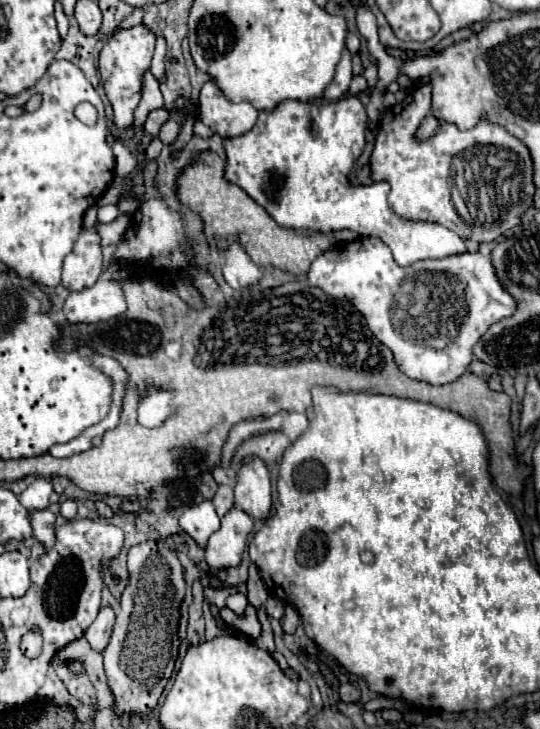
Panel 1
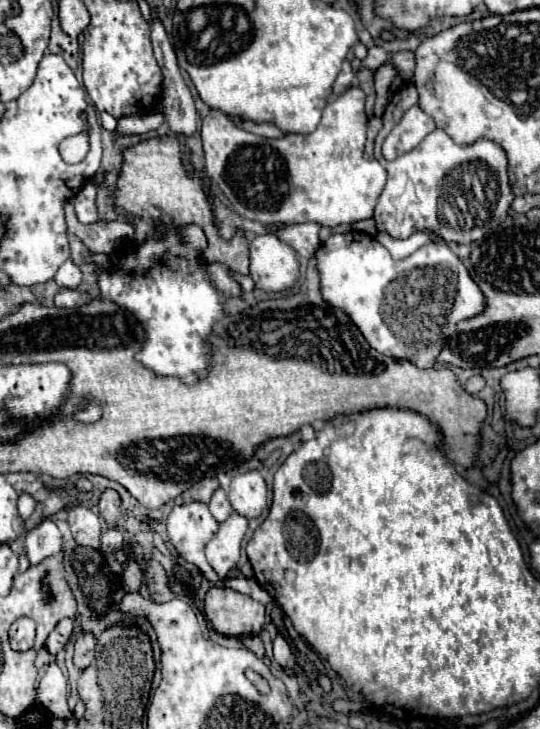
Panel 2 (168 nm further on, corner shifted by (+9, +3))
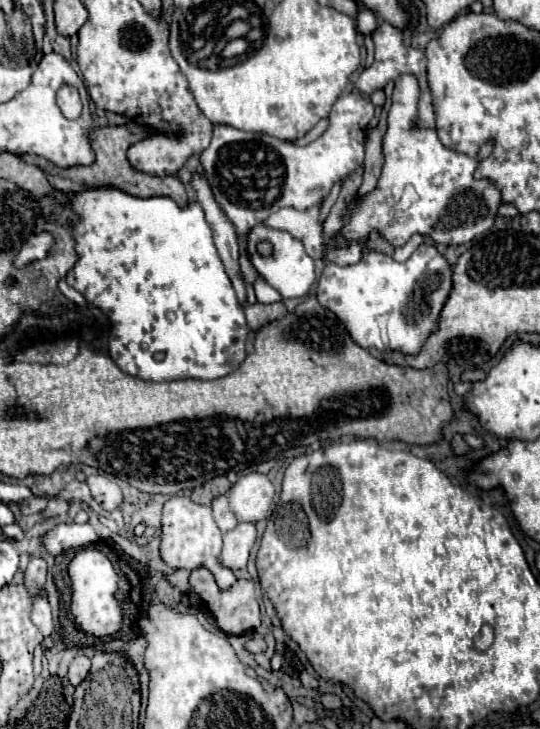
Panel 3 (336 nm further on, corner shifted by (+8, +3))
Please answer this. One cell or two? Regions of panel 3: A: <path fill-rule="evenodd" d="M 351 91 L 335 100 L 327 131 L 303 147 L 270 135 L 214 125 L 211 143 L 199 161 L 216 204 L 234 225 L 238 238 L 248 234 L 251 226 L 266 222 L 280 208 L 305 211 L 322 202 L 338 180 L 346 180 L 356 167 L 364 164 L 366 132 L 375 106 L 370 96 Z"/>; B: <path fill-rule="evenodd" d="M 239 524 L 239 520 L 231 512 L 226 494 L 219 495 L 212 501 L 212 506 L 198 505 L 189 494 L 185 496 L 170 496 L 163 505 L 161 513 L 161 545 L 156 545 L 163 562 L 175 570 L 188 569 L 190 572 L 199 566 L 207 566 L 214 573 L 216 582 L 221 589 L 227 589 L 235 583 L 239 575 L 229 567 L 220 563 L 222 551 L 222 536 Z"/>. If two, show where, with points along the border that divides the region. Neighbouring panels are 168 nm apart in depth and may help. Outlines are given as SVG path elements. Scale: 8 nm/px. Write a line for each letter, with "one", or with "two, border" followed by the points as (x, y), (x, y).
A: one
B: two, border (212, 506), (212, 516), (223, 534)

